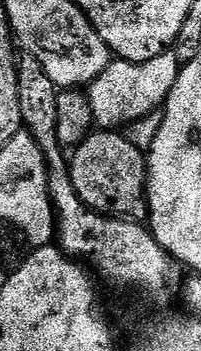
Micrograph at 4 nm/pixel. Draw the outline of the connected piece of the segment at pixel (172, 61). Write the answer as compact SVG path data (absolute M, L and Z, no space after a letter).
M174 53L152 57L152 61L143 63L129 63L126 59L115 58L88 88L95 124L102 129L126 129L122 127L134 123L127 129L126 136L138 148L148 151L162 124L163 114L153 111L157 107L158 110L165 108L166 99L178 80L179 70L178 57Z

